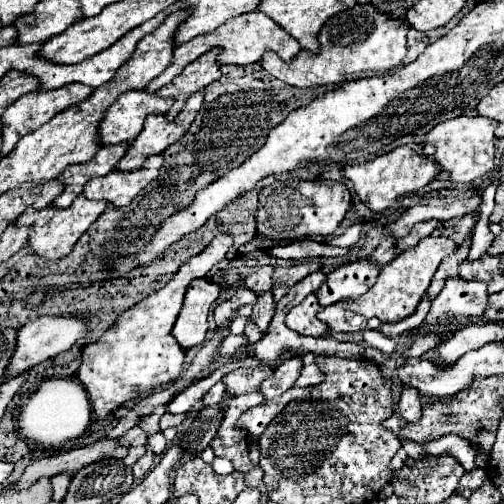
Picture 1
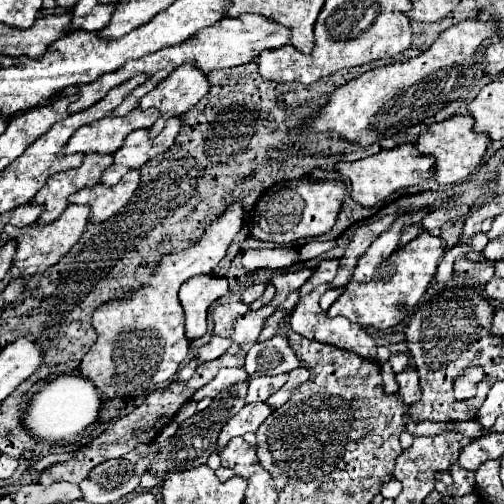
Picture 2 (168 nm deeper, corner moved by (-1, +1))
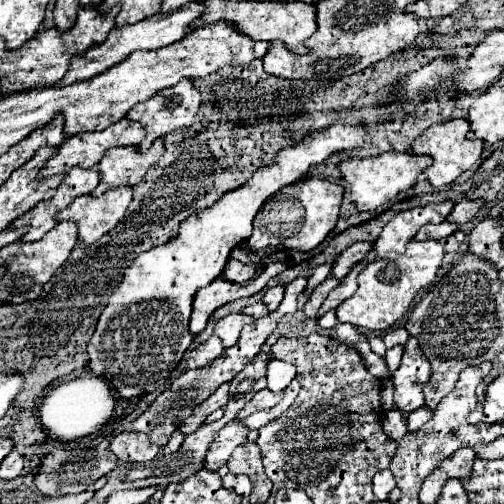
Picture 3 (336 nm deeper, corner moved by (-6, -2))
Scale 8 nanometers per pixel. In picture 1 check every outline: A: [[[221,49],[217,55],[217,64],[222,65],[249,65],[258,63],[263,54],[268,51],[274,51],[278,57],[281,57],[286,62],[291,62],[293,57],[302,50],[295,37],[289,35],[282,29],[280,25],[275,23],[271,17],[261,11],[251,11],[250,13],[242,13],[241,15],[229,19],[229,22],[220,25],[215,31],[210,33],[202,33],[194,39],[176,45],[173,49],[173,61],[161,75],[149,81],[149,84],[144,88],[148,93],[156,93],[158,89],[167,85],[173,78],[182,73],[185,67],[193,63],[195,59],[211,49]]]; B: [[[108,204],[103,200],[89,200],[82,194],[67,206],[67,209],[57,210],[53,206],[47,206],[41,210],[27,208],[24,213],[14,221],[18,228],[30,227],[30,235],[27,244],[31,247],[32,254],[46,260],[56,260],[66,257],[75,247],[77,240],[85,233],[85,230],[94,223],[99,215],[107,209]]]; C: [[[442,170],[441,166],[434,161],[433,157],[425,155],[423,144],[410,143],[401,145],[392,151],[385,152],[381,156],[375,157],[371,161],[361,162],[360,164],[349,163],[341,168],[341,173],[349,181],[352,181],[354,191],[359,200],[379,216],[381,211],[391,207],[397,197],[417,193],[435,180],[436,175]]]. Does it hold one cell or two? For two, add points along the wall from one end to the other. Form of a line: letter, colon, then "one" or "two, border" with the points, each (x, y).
A: one
B: one
C: one

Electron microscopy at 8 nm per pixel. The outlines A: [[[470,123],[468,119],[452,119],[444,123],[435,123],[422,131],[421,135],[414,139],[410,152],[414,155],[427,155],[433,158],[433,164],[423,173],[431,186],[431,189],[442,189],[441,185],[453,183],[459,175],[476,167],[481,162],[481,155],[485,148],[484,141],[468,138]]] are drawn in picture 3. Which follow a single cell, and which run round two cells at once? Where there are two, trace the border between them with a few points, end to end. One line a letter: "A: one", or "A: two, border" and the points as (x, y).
A: one

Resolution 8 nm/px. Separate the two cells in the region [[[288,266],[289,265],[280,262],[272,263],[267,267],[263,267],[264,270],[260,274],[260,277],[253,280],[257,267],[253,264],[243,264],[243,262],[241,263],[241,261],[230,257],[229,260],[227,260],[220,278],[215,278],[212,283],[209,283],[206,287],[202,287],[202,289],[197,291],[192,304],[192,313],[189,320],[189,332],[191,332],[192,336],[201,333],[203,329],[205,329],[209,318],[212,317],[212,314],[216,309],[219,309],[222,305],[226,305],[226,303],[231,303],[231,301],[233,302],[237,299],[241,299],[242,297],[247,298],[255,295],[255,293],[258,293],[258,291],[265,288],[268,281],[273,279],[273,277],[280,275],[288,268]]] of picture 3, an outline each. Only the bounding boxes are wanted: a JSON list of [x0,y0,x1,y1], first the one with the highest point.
[[220,257,257,284],[189,262,288,336]]

